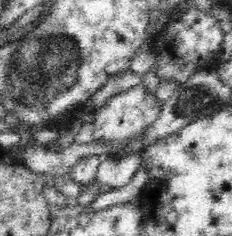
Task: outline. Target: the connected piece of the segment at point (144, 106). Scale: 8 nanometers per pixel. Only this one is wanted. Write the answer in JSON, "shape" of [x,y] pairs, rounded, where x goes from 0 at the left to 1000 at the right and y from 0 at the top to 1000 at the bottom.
{"shape":[[[599,352],[526,394],[504,394],[466,419],[440,453],[401,466],[401,508],[358,517],[319,602],[384,610],[401,593],[474,593],[474,610],[547,610],[547,593],[582,593],[634,534],[651,534],[685,475],[698,441],[668,415],[672,394],[647,390],[616,352]]]}

